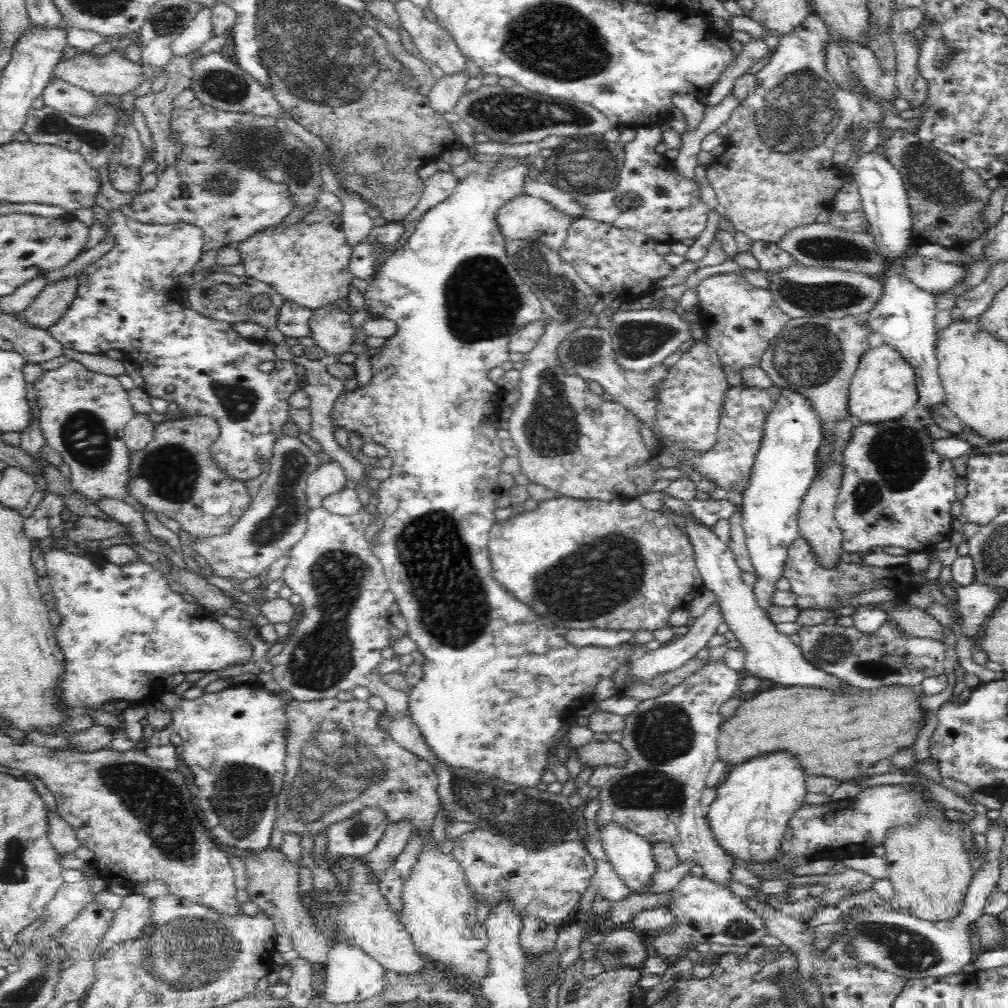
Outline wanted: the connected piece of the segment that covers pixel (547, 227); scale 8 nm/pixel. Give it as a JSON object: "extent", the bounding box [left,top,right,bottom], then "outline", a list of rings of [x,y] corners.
{"extent":[493,194,572,251],"outline":[[[526,194],[516,196],[500,205],[500,208],[493,214],[493,222],[504,238],[536,239],[537,242],[542,242],[557,251],[566,242],[567,228],[572,221],[571,218],[567,218],[561,212],[554,210],[547,202]]]}

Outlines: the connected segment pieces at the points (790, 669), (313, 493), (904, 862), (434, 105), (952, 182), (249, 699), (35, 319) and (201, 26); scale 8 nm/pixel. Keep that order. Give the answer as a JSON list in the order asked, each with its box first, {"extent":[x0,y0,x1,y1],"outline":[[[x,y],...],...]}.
[{"extent":[672,501,853,696],"outline":[[[677,501],[672,505],[675,512],[684,518],[683,533],[688,537],[695,552],[695,563],[703,578],[703,590],[714,592],[719,600],[725,617],[723,629],[732,631],[736,640],[740,640],[746,647],[743,673],[780,682],[784,687],[804,686],[814,690],[827,690],[831,694],[844,694],[845,692],[845,696],[848,696],[852,692],[850,688],[853,688],[848,681],[809,664],[800,646],[791,642],[788,635],[778,632],[776,626],[765,616],[765,610],[759,606],[753,586],[743,581],[741,570],[734,558],[734,551],[730,549],[728,542],[718,539],[712,527],[702,526],[700,522],[691,518],[690,507]]]},{"extent":[305,462,351,513],"outline":[[[338,462],[321,464],[320,468],[306,479],[305,512],[309,513],[314,508],[322,507],[322,500],[326,496],[332,496],[348,486],[351,486],[351,483]]]},{"extent":[884,816,975,922],"outline":[[[945,816],[924,818],[914,828],[890,830],[884,840],[884,859],[893,886],[893,903],[916,918],[930,922],[952,920],[960,916],[968,886],[975,871],[968,860],[962,837]]]},{"extent":[426,70,470,115],"outline":[[[468,70],[454,74],[454,76],[444,75],[439,78],[434,86],[428,90],[428,96],[426,96],[430,108],[440,115],[454,111],[458,105],[458,100],[464,95],[468,80],[470,80]]]},{"extent":[860,98,992,249],"outline":[[[860,98],[862,104],[861,116],[869,121],[869,129],[876,127],[880,123],[880,139],[882,146],[885,146],[886,158],[890,161],[894,168],[898,169],[905,187],[908,192],[908,205],[912,211],[912,233],[914,233],[915,244],[936,243],[948,249],[961,248],[970,246],[975,238],[984,234],[986,230],[981,230],[981,222],[975,218],[979,210],[989,201],[992,190],[988,189],[986,184],[978,175],[972,173],[972,170],[965,168],[960,161],[956,161],[953,157],[946,153],[942,153],[924,140],[918,138],[913,131],[910,135],[904,135],[902,130],[888,130],[884,125],[884,110],[880,108],[880,104],[876,104],[871,100]]]},{"extent":[159,680,287,852],"outline":[[[256,680],[233,685],[222,691],[203,693],[194,700],[185,699],[174,692],[166,692],[159,700],[172,711],[173,733],[182,738],[184,763],[194,774],[198,787],[199,805],[210,826],[213,840],[224,849],[234,846],[238,850],[262,852],[270,847],[270,834],[275,828],[277,798],[285,775],[285,747],[287,720],[283,706],[287,700],[274,695]]]},{"extent":[23,274,77,330],"outline":[[[77,274],[46,284],[34,302],[23,310],[24,322],[32,328],[48,330],[70,308],[75,297]]]},{"extent":[171,5,214,56],"outline":[[[202,5],[196,18],[186,26],[178,38],[171,42],[171,51],[175,56],[184,56],[195,52],[213,34],[214,23],[212,23],[211,9]]]}]

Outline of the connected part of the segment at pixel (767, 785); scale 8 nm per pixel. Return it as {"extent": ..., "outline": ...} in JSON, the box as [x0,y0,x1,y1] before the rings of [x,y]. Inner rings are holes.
{"extent":[705,752,807,866],"outline":[[[783,752],[758,756],[729,769],[727,776],[723,777],[722,784],[716,788],[715,800],[705,813],[713,840],[728,856],[742,862],[744,866],[752,866],[758,862],[768,863],[768,860],[772,860],[780,852],[790,817],[804,804],[804,797],[807,794],[803,783],[804,776],[797,768],[796,761]]]}

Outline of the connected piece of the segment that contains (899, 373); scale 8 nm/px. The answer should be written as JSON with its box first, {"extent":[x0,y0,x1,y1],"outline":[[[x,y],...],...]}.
{"extent":[847,343,920,422],"outline":[[[888,343],[880,346],[869,347],[861,354],[857,362],[850,386],[847,408],[850,409],[850,417],[856,422],[878,422],[888,419],[897,419],[906,414],[908,410],[914,410],[920,396],[916,388],[916,369],[910,361],[902,357],[902,353]]]}

